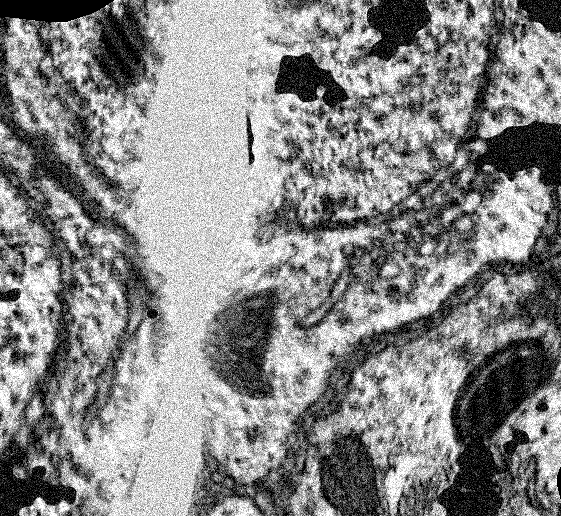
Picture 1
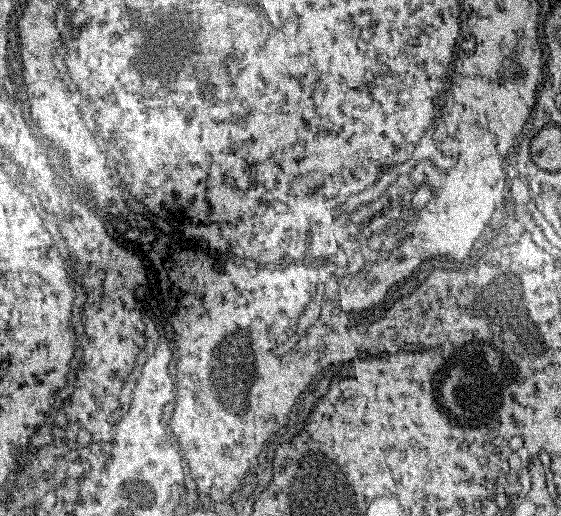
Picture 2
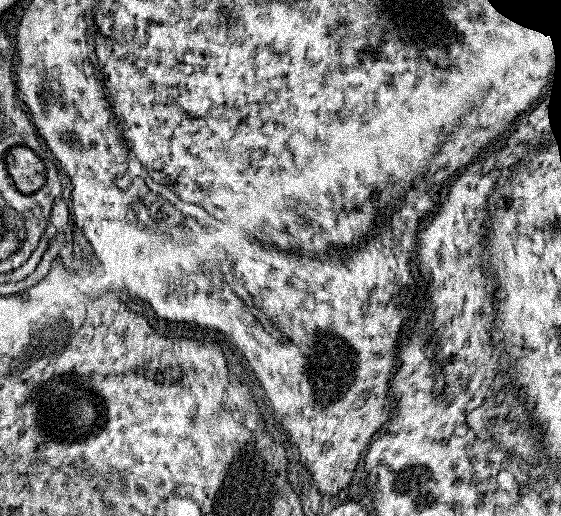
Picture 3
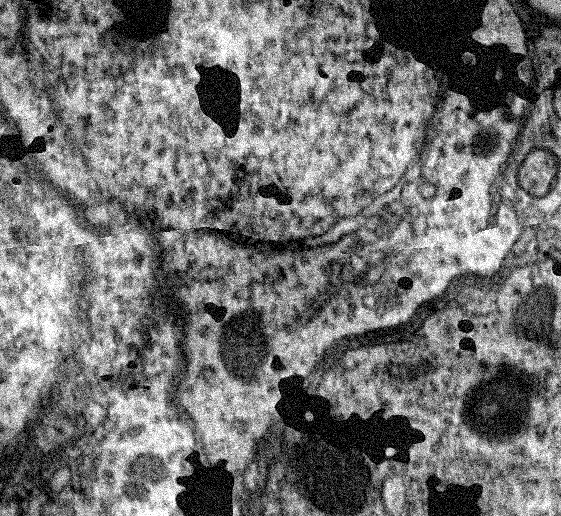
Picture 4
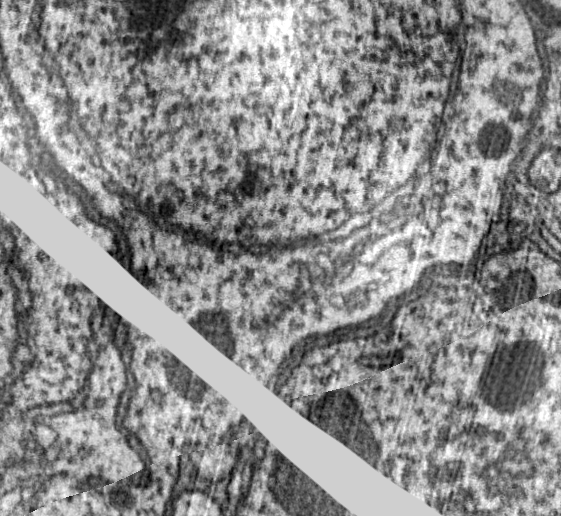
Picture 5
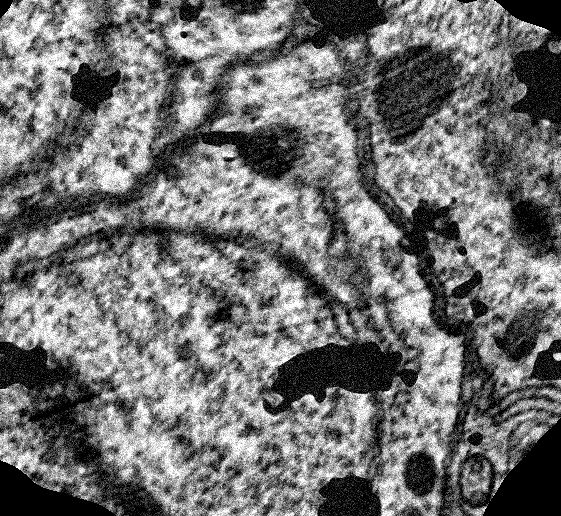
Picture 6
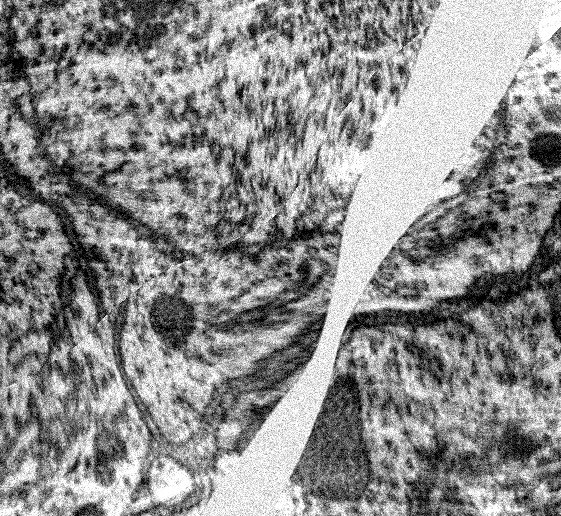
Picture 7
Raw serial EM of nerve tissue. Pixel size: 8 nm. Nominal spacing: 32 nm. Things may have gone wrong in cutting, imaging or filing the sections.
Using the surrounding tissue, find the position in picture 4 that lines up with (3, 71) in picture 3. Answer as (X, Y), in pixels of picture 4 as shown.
(542, 74)

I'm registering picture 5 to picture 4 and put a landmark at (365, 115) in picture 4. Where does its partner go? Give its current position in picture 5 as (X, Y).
(375, 111)

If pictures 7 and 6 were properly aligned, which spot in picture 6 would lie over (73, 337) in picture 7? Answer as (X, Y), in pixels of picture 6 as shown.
(183, 70)

